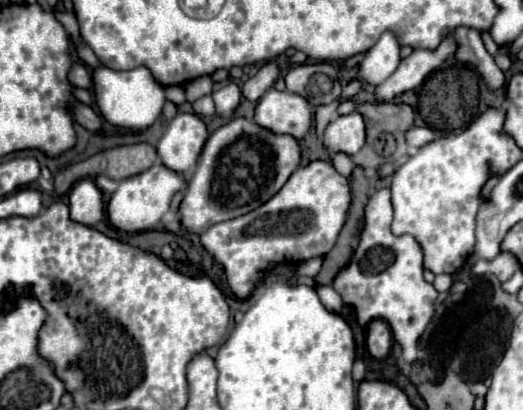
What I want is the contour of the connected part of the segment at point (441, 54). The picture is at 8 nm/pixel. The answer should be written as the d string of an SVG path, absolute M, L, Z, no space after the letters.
M446 38L436 50L414 50L400 62L396 72L386 82L376 86L376 100L390 102L392 98L418 88L432 70L454 56L454 50L456 44L450 38Z

